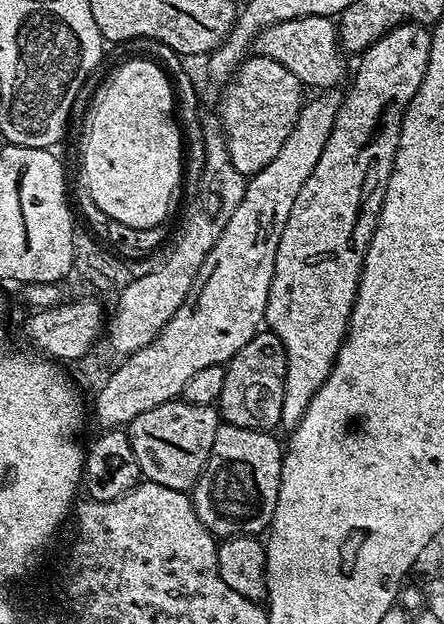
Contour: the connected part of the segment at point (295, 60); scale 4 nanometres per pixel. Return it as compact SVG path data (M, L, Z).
M303 16L271 24L257 33L252 49L260 57L275 60L275 64L283 64L287 72L301 81L302 87L317 86L313 88L322 91L342 85L340 82L345 74L346 55L337 40L337 22L333 18Z

